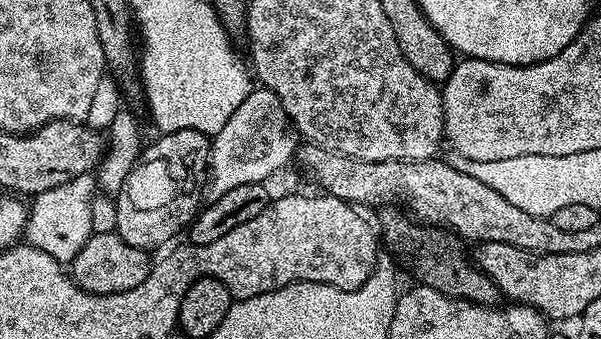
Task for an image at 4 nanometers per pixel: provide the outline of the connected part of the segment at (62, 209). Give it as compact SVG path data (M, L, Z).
M88 172L35 196L29 206L25 242L29 246L42 249L44 253L49 253L60 262L70 263L94 233L94 193L96 194L97 189L97 178Z

